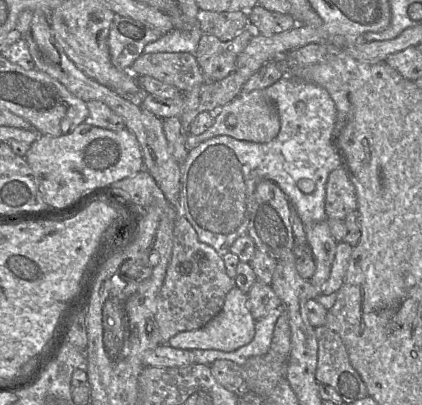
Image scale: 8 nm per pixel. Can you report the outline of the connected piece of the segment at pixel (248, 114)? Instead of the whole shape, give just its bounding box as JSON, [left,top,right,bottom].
[186,89,280,151]

